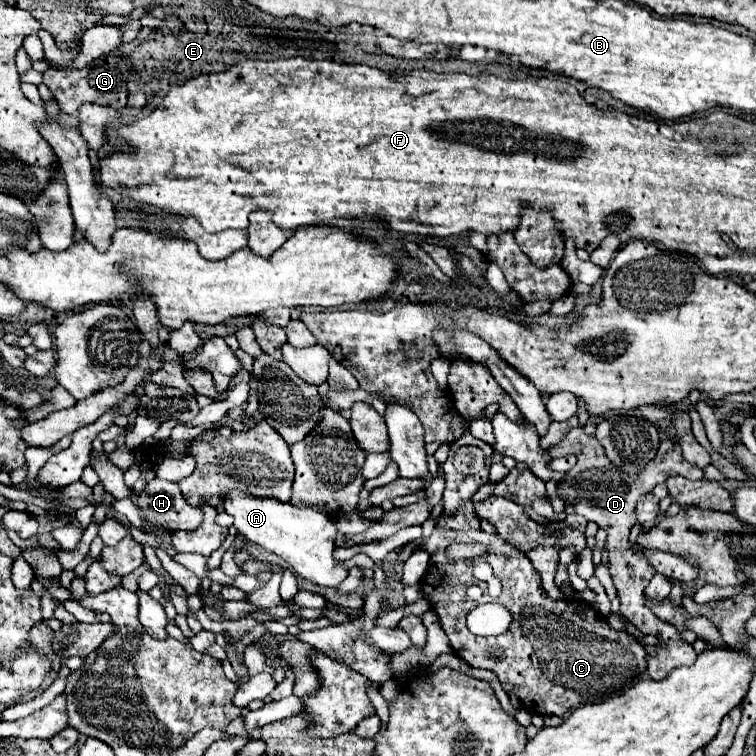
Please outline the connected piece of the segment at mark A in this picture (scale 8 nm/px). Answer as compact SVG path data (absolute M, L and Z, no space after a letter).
M232 490L224 498L224 510L234 518L236 530L250 542L274 552L300 576L320 586L336 588L346 576L348 570L338 566L338 560L332 558L336 528L330 518L322 512L310 508L296 508L292 504L282 504L274 498L258 498L240 490Z

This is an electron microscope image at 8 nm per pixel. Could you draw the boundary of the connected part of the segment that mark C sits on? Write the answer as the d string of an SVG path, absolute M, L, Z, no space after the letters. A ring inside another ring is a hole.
M468 432L452 444L450 456L442 466L446 472L446 490L442 504L446 506L444 512L448 516L440 518L436 528L460 528L460 532L464 532L464 540L460 542L482 542L490 546L490 552L478 560L488 562L494 570L494 576L500 578L502 594L498 598L492 598L492 602L508 606L514 614L514 620L506 634L494 638L478 638L466 628L466 614L476 606L472 600L466 600L466 590L478 582L472 574L476 562L448 562L444 558L444 550L452 542L444 540L440 532L432 532L432 536L422 542L422 548L430 554L430 570L424 576L426 588L422 588L422 592L432 610L436 610L436 614L440 616L442 628L448 634L454 654L468 662L472 668L492 670L502 682L502 688L510 696L516 696L530 714L564 716L578 704L600 702L622 694L626 688L636 684L636 676L640 676L648 666L644 646L628 632L610 628L588 602L576 598L552 600L542 588L540 572L526 558L526 554L522 554L512 544L506 544L502 538L482 532L476 514L470 508L470 498L484 482L488 482L488 468L480 472L480 476L462 476L460 472L456 472L456 468L452 468L454 452L464 444L474 444L484 450L486 458L492 458L492 446L470 436Z

